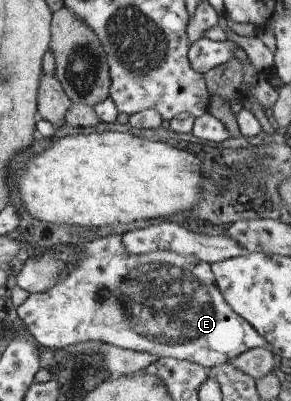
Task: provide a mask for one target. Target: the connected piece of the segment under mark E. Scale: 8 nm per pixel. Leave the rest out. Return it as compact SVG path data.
M112 234L82 244L82 252L78 252L80 258L74 260L76 264L68 270L66 277L50 290L30 295L17 308L19 318L38 343L54 350L78 342L100 340L122 349L148 352L159 359L186 360L206 370L231 362L252 348L272 351L270 344L266 344L266 340L224 301L208 262L202 262L194 254L183 256L170 250L136 256L126 252L122 238L120 234Z

